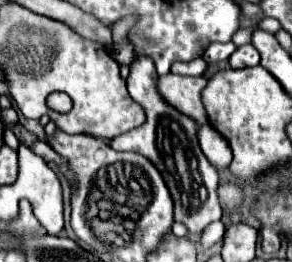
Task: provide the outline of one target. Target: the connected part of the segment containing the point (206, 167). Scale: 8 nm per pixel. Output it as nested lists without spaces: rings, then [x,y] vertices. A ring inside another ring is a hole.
[[[135,56],[131,64],[131,72],[127,76],[127,90],[131,98],[145,108],[147,122],[141,124],[141,128],[135,128],[117,138],[111,138],[109,146],[113,150],[139,152],[145,158],[149,158],[163,174],[165,184],[173,196],[175,220],[183,222],[189,228],[189,232],[203,232],[209,226],[209,222],[221,218],[221,206],[219,206],[217,184],[215,184],[219,182],[219,174],[199,148],[197,124],[191,118],[177,112],[173,106],[169,106],[159,96],[155,84],[157,84],[157,72],[155,72],[153,60]]]

